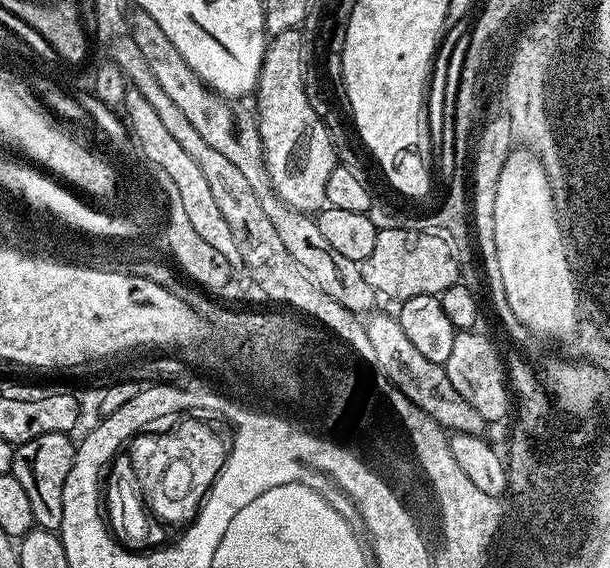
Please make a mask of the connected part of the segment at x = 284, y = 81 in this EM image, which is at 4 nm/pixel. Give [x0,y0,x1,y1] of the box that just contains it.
[252,27,340,214]

